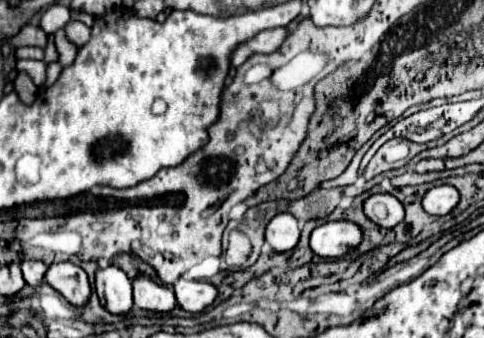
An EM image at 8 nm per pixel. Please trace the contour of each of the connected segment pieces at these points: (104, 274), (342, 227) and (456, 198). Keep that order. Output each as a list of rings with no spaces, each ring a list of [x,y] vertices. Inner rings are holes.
[[[106,266],[96,272],[96,294],[112,314],[128,314],[132,310],[132,282],[118,266]]]
[[[350,220],[326,222],[310,236],[310,248],[322,258],[342,258],[360,246],[364,240],[362,228]]]
[[[434,186],[426,192],[422,206],[428,214],[446,216],[456,208],[458,202],[460,202],[460,192],[454,186]]]

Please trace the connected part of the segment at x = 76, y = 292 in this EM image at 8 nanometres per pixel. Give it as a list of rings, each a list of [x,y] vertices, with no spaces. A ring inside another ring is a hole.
[[[72,262],[52,264],[46,272],[46,282],[58,290],[72,306],[84,306],[90,300],[92,288],[84,268]]]

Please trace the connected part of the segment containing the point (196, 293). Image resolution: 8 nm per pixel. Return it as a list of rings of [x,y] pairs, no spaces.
[[[186,278],[174,282],[174,292],[178,306],[182,306],[186,312],[192,314],[204,312],[208,306],[212,306],[212,302],[218,296],[218,288],[214,284],[202,280],[186,280]]]

